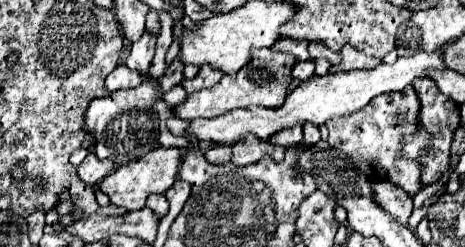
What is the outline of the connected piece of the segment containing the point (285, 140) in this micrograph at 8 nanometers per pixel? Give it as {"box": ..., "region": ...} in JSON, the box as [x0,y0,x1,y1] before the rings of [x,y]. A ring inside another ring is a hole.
{"box":[268,124,302,148],"region":[[[296,124],[294,128],[290,130],[280,130],[276,136],[272,136],[268,142],[272,142],[274,146],[284,146],[284,148],[290,148],[290,146],[298,146],[302,142],[302,124]]]}

